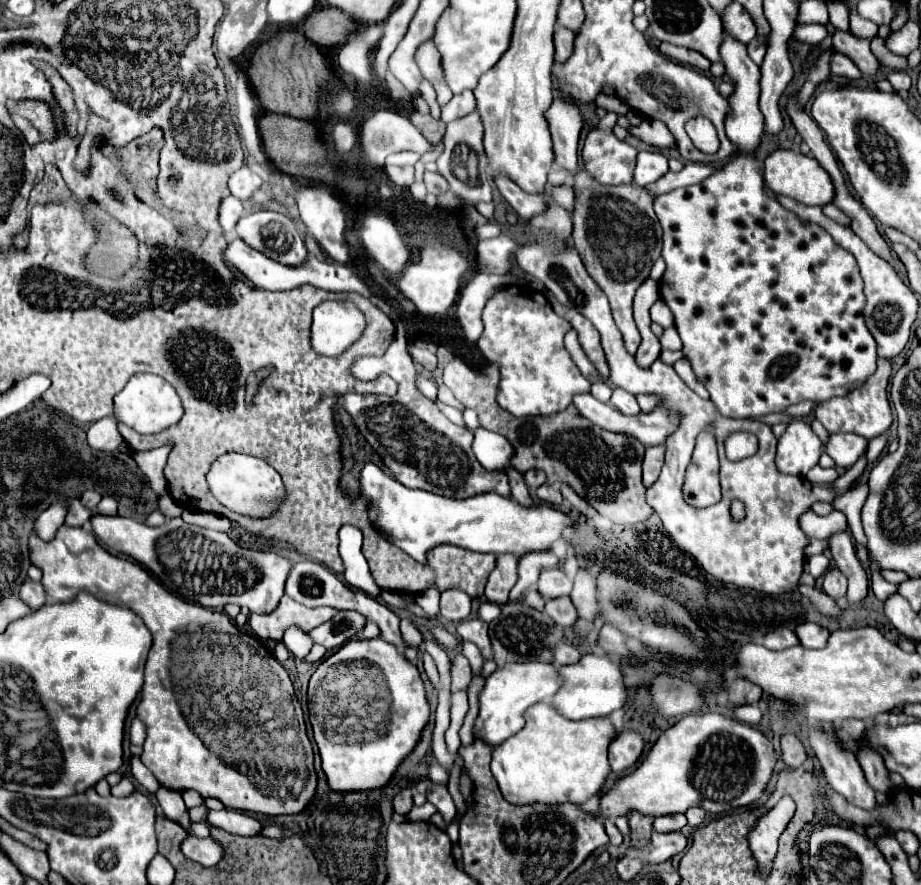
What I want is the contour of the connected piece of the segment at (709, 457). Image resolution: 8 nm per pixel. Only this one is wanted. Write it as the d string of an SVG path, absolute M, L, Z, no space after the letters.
M702 433L696 441L692 461L686 469L684 499L696 507L708 507L720 501L716 441L710 433Z

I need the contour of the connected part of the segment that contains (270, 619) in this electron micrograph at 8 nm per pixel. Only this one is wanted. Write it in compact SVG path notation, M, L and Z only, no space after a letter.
M288 595L282 597L278 609L272 615L250 615L250 627L260 639L282 639L282 633L290 625L300 625L304 631L314 629L318 623L330 621L338 611L328 607L316 607L308 609L296 601L292 601Z

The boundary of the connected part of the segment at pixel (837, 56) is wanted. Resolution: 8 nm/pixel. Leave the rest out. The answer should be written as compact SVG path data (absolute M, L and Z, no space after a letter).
M834 53L834 55L832 55L830 69L832 69L832 73L844 75L844 77L848 77L848 79L860 79L860 77L862 77L860 69L856 69L856 63L854 63L850 57L842 55L842 53Z

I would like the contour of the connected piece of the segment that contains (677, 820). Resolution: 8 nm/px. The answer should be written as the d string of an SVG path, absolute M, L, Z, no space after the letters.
M664 815L664 817L656 817L654 819L654 829L656 831L680 831L686 825L686 817L684 815Z

